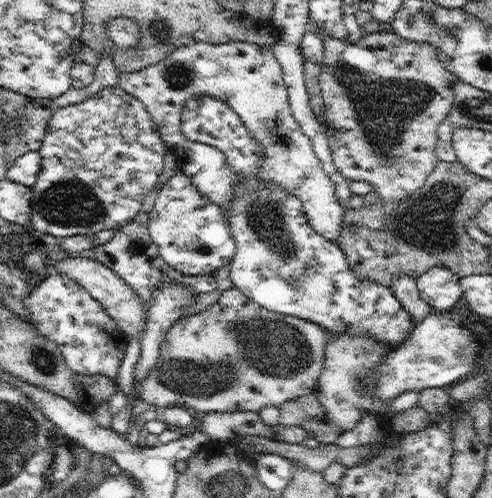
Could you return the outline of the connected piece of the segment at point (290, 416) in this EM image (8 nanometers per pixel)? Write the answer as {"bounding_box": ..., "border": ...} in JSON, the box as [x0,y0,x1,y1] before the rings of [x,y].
{"bounding_box":[279,394,326,426],"border":[[[316,394],[286,401],[279,409],[281,412],[279,423],[286,426],[302,426],[308,417],[318,418],[326,414]]]}

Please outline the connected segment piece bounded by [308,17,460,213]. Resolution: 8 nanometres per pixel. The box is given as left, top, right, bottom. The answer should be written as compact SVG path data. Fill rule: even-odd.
M311 17L308 30L320 35L325 46L319 75L325 111L317 119L322 124L324 134L328 122L328 144L334 166L349 182L365 180L371 183L372 191L376 191L389 213L401 200L420 188L439 163L436 152L437 128L451 112L453 86L460 80L446 70L440 60L443 51L429 42L416 43L402 39L389 29L382 33L366 32L359 42L340 40L321 30Z

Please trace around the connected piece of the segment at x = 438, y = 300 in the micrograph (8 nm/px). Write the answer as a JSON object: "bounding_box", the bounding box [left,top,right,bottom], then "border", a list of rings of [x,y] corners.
{"bounding_box":[417,265,463,314],"border":[[[438,265],[417,278],[417,289],[434,314],[448,313],[463,296],[459,279],[457,274]]]}

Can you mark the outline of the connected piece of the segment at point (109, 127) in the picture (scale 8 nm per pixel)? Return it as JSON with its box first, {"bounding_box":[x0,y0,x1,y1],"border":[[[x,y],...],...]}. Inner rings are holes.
{"bounding_box":[31,87,166,239],"border":[[[119,87],[103,88],[102,92],[78,104],[56,109],[48,121],[39,153],[40,173],[31,187],[31,228],[59,239],[76,234],[91,236],[104,229],[126,226],[142,210],[142,202],[150,193],[165,164],[166,144],[150,113],[132,94]]]}

